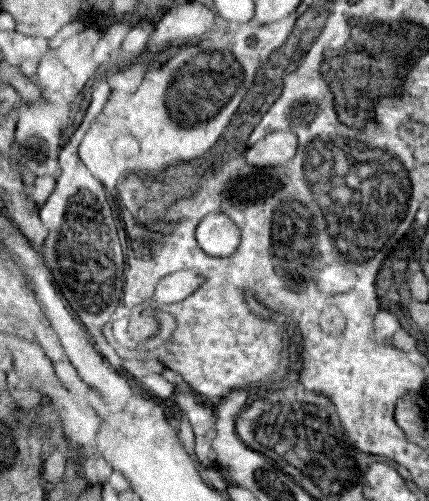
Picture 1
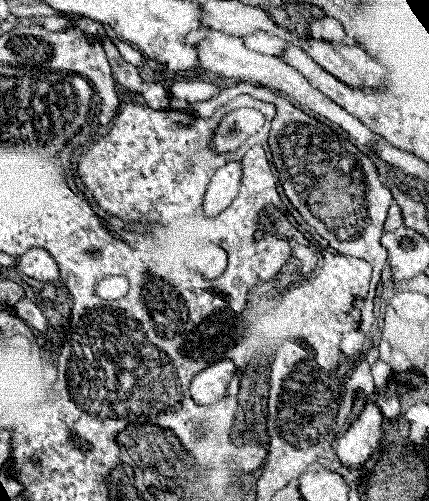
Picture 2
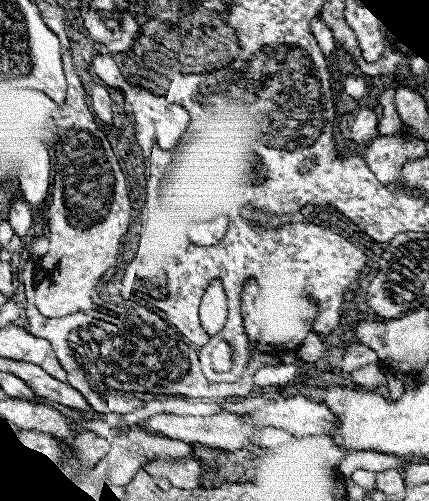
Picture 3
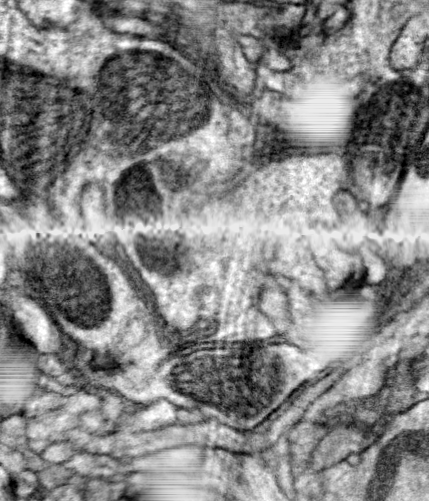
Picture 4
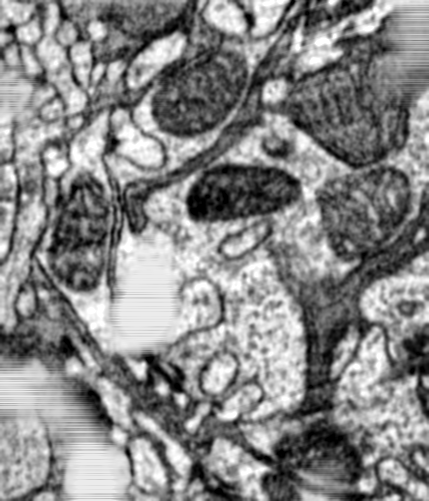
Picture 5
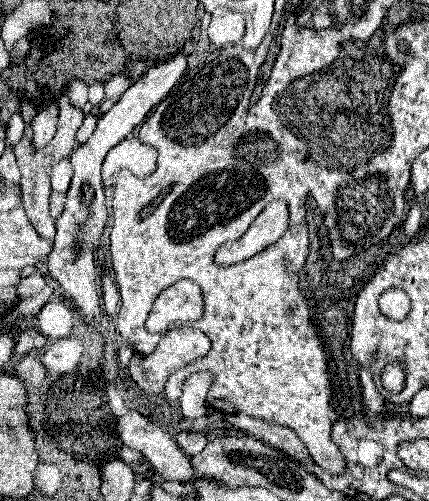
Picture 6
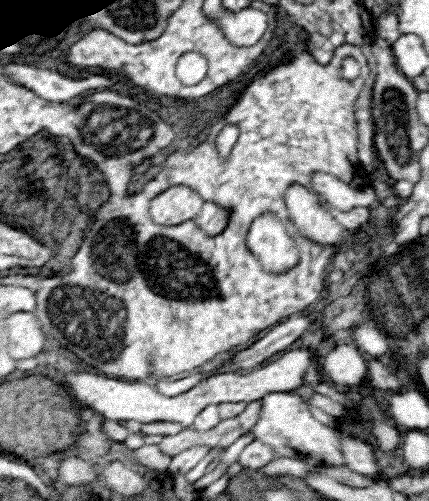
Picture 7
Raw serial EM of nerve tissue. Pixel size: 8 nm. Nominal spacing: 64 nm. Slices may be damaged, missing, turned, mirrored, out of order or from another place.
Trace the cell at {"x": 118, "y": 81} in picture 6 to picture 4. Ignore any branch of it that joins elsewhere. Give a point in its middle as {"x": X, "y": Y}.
{"x": 51, "y": 364}

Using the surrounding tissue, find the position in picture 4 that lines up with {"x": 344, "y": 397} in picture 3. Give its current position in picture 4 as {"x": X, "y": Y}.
{"x": 426, "y": 285}

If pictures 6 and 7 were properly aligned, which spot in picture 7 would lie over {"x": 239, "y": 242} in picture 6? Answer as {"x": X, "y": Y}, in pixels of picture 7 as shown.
{"x": 195, "y": 221}

